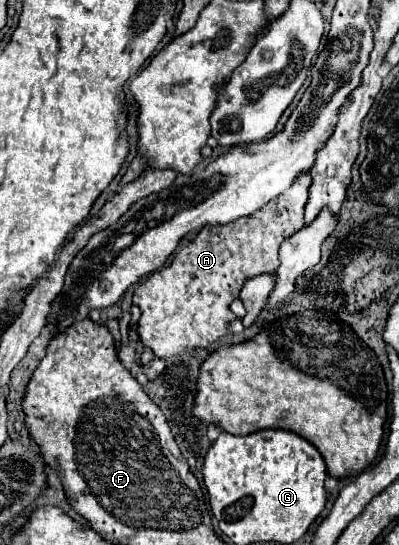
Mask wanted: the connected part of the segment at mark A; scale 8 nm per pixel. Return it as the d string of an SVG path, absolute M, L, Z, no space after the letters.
M303 173L295 185L283 193L279 199L267 203L257 213L241 217L229 225L207 225L197 237L183 247L175 259L157 271L153 271L133 293L133 303L141 307L143 315L139 319L139 337L143 345L151 347L155 357L173 357L179 353L193 353L197 349L209 347L219 341L227 333L227 323L235 319L229 305L237 299L241 285L257 275L273 273L275 265L279 265L279 245L297 233L303 227L303 207L307 203L307 189L311 185L309 173Z

